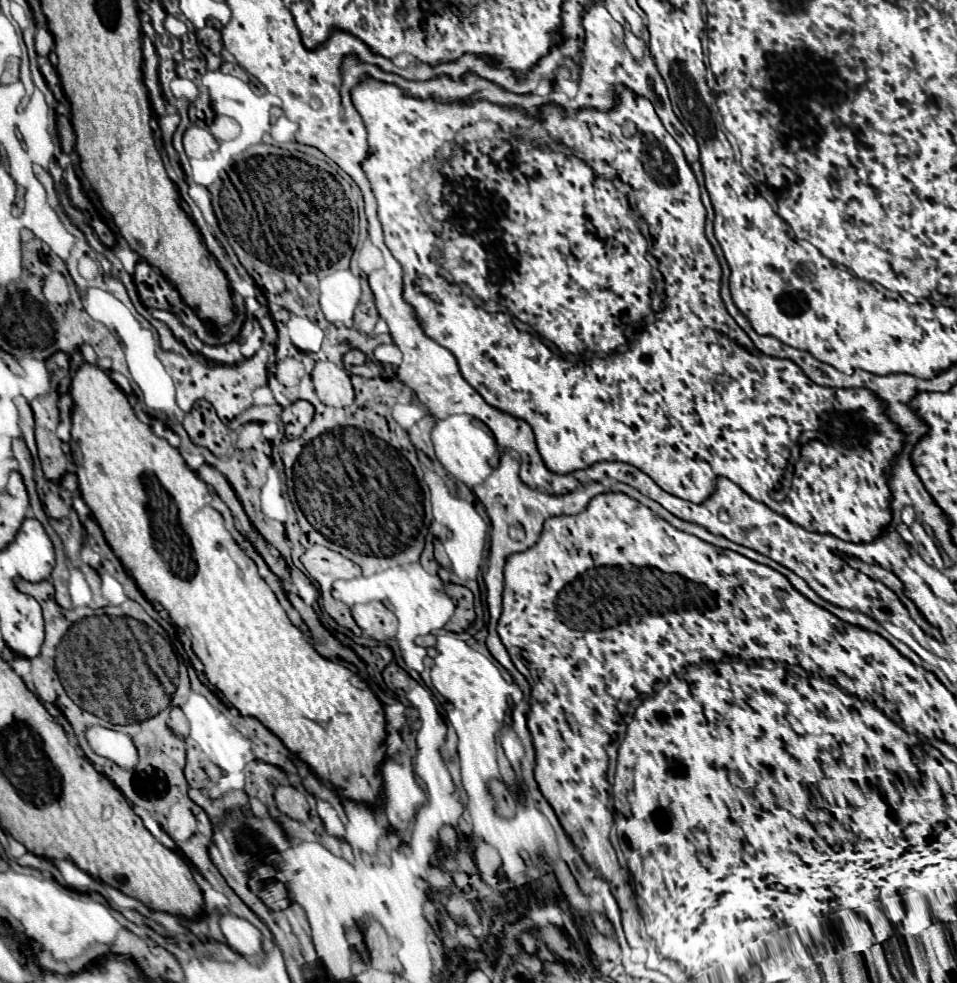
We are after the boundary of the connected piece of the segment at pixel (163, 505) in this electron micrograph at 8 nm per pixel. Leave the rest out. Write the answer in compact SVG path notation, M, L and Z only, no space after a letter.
M82 363L72 379L70 385L70 395L74 401L72 407L72 439L70 439L70 449L72 449L72 457L76 463L76 475L78 475L78 483L80 483L80 493L82 499L86 501L86 505L90 507L94 519L98 521L98 525L104 531L104 537L108 541L108 545L112 547L112 551L116 553L116 557L122 561L122 565L130 571L130 575L134 577L134 581L138 583L140 591L146 595L148 601L158 601L170 615L170 621L180 627L192 641L192 649L194 653L200 657L200 661L204 663L204 673L208 677L208 681L242 713L242 715L250 715L256 717L258 721L262 721L276 737L280 737L280 741L302 761L306 761L310 765L310 769L322 779L332 783L338 793L342 797L350 797L350 799L358 799L358 801L366 801L366 803L374 803L376 795L378 795L378 767L384 761L384 725L386 725L386 717L384 717L384 705L378 701L378 697L368 689L368 685L364 681L360 681L348 667L330 661L326 657L322 657L306 639L306 635L292 625L292 621L288 619L284 607L278 603L274 591L270 589L270 585L260 577L256 563L246 555L246 551L242 549L242 545L238 545L238 541L230 535L230 531L224 527L224 519L222 515L212 507L212 491L208 489L208 485L192 471L188 469L184 457L180 455L180 451L176 447L172 447L166 439L156 437L150 429L150 425L142 423L136 415L134 409L130 407L124 391L110 379L108 371L100 369L98 365L92 363Z

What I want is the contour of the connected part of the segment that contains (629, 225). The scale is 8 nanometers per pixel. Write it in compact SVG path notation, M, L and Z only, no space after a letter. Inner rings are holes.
M368 79L368 81L364 81L364 83L360 83L360 85L356 85L356 87L354 87L354 89L352 89L352 101L354 101L354 107L356 107L356 109L358 109L358 113L360 113L360 115L362 115L362 119L364 119L364 125L366 125L366 129L368 129L368 145L370 145L370 147L372 147L372 153L370 153L370 157L368 157L368 159L366 159L366 161L364 161L364 163L362 163L362 167L364 167L364 171L366 171L366 175L368 175L368 179L370 179L370 183L372 183L372 191L374 191L374 195L376 195L376 199L378 199L378 217L380 217L380 223L382 223L382 227L384 227L384 241L386 241L386 245L388 245L388 249L390 249L390 253L392 253L392 255L394 255L394 257L396 257L396 259L398 259L398 261L400 261L400 265L402 265L402 269L404 269L404 285L406 285L406 287L404 287L404 297L406 297L406 301L410 301L410 305L414 305L414 309L416 309L416 315L418 315L418 319L420 319L420 321L422 321L422 329L424 329L424 331L426 331L426 335L428 335L428 337L432 337L432 339L434 339L434 341L436 341L436 343L440 343L440 345L442 345L442 347L446 347L446 349L448 349L448 351L452 351L452 353L454 353L454 357L456 357L456 359L458 359L458 365L460 365L460 371L462 371L462 377L464 377L464 379L466 379L466 381L468 381L468 383L470 383L470 385L472 385L472 387L474 387L474 389L476 389L476 391L478 391L478 393L480 393L480 395L482 395L482 397L484 397L484 401L486 401L486 403L490 403L490 405L492 405L492 407L498 407L498 409L502 409L502 411L506 411L506 413L510 413L510 415L514 415L514 417L520 417L520 419L524 419L524 421L528 421L528 423L530 423L530 425L532 425L532 429L534 429L534 435L536 435L536 443L538 443L538 451L540 451L540 455L542 455L542 459L544 459L544 463L546 463L546 467L548 467L548 469L550 469L550 471L554 471L554 473L562 473L562 475L564 475L564 473L572 473L572 471L576 471L576 469L586 469L586 467L588 467L588 465L594 465L594 463L598 463L598 461L622 461L622 463L628 463L628 465L634 465L634 467L638 467L638 469L640 469L640 471L644 471L644 473L646 473L646 475L648 475L648 477L650 477L650 479L652 479L652 481L654 481L654 483L656 483L656 485L658 485L658 487L662 487L662 489L664 489L664 491L668 491L668 493L672 493L672 495L676 495L676 497L680 497L680 499L686 499L686 501L692 501L692 503L702 503L702 501L704 501L704 499L706 499L706 497L710 497L710 493L712 493L712 491L714 491L714 479L716 479L716 477L718 477L718 475L724 475L724 477L728 477L728 479L730 479L730 481L734 481L734 483L736 483L736 485L738 485L738 487L742 487L742 489L744 489L744 491L746 491L746 493L748 493L748 495L750 495L750 497L752 497L752 499L758 499L758 501L762 501L762 503L766 503L766 505L768 505L768 507L770 507L770 509L774 509L774 511L776 511L776 513L782 513L782 515L784 515L784 517L788 517L788 519L790 519L790 521L794 521L794 523L798 523L798 525L800 525L800 527L804 527L804 529L808 529L808 531L818 531L818 533L832 533L832 535L836 535L836 537L838 537L838 539L842 539L842 541L852 541L852 543L870 543L870 541L874 541L874 539L876 539L876 537L880 537L880 535L882 535L882 533L884 533L884 531L888 531L888 527L890 527L890 521L892 521L892 507L890 507L890 503L892 503L892 491L890 491L890 485L888 485L888 481L890 481L890 471L892 471L892 467L894 467L894 461L896 461L896 457L898 457L898 453L900 453L900 451L902 451L902 441L904 441L904 431L902 431L902 429L900 429L900 425L898 425L898 423L894 423L894 421L892 421L892 419L890 419L890 417L888 417L888 413L886 413L886 403L884 403L884 401L882 401L882 399L880 399L880 397L878 397L878 395L876 395L876 393L874 393L874 391L870 391L870 389L866 389L866 387L862 387L862 389L826 389L826 387L820 387L820 385L816 385L816 383L814 383L814 381L810 381L810 377L806 377L806 373L802 373L802 369L800 369L800 367L798 367L798 365L796 365L796 363L794 363L794 361L790 361L790 359L776 359L776 357L766 357L766 355L764 355L764 353L758 353L758 351L754 351L754 349L748 349L748 347L754 347L754 345L750 345L750 337L746 337L746 333L744 333L744 331L742 331L742 329L738 329L738 323L736 323L736 321L734 321L734 319L732 319L732 317L730 317L730 313L726 313L726 307L724 307L724 303L722 303L722 299L720 299L720 275L722 275L722 271L720 271L720 263L718 263L718 257L716 257L716 253L714 253L714 249L712 249L712 245L710 245L710 243L708 243L708 239L706 239L706 235L704 235L704 221L706 221L706 209L704 209L704 205L702 205L702 201L700 201L700 187L698 187L698 183L696 183L696 177L694 177L694 173L692 173L692 169L690 169L690 165L686 165L686 159L684 159L684 153L682 153L682 149L680 149L680 145L678 145L678 143L676 143L676 141L674 141L674 137L672 137L672 135L670 135L670 133L668 133L668 131L666 131L666 129L664 129L664 125L662 125L662 121L660 121L660 119L658 119L658 115L656 115L656 111L654 111L654 107L652 107L652 105L650 105L650 101L646 101L646 99L644 99L644 97L638 97L638 95L634 95L634 93L630 93L630 89L622 89L622 93L620 93L620 97L622 97L622 101L620 101L620 105L618 105L618 109L612 109L612 111L610 111L610 113L602 113L602 111L590 111L590 109L582 109L582 113L576 113L576 115L574 115L574 117L566 117L566 113L564 113L564 111L562 111L562 109L558 109L558 107L544 107L544 109L542 109L542 113L540 113L540 117L536 117L536 119L542 119L542 121L546 121L546 125L544 125L544 129L546 129L546 133L548 133L548 137L546 137L546 139L540 139L540 141L538 141L538 147L540 147L540 149L538 149L538 147L532 147L532 145L528 145L528 143L526 143L526 141L524 141L524 139L516 139L516 141L514 141L514 145L512 145L512 149L508 149L508 143L506 143L506 141L500 141L500 143L494 143L494 141L490 141L490 139L482 139L482 141L478 141L478 143L470 143L470 145L466 145L466 149L452 149L452 155L450 155L450 159L446 159L446 161L443 161L443 160L444 160L444 159L443 159L443 158L442 158L442 147L444 147L444 143L452 143L452 141L456 141L456 135L458 135L458 131L460 131L460 129L462 129L462 127L466 127L466 125L474 125L474 123L478 123L478 122L480 122L480 121L487 121L487 120L489 120L489 119L490 119L490 117L489 117L489 114L494 114L494 123L498 123L498 125L500 125L500 127L502 127L502 129L504 129L504 131L506 131L506 133L518 133L518 131L520 131L520 133L528 133L528 131L530 131L530 129L532 129L532 125L534 125L534 119L532 119L532 117L524 117L524 113L522 113L522 111L518 111L518 109L500 109L500 107L496 107L496 105L494 105L494 104L492 104L492 103L488 103L488 102L487 102L487 101L477 101L477 102L476 102L476 103L474 103L474 105L468 105L468 107L466 107L466 105L442 105L442 103L436 103L436 101L418 101L418 99L412 99L412 97L406 97L406 95L404 95L404 93L402 93L402 89L398 89L398 87L396 87L396 85L386 85L386 83L378 83L378 81L374 81L374 79ZM628 119L630 119L630 121L632 121L632 123L636 123L636 127L638 127L638 135L634 135L634 137L630 137L630 139L628 139L628 137L624 137L624 135L622 135L622 123L624 123L624 121L628 121ZM560 143L562 143L562 145L566 145L566 147L568 147L568 149L570 149L570 151L572 151L572 153L574 153L574 155L580 155L580 157L582 157L582 159L586 159L586 161L592 161L592 159L595 159L595 160L593 160L593 163L592 163L592 169L593 169L593 170L594 170L594 171L592 171L592 169L590 169L590 167L588 167L588 165L586 165L586 163L584 163L584 161L580 161L580 159L578 159L578 157L572 157L572 155L564 155L564 153L560 153L560 151L558 151L558 149L560 149ZM429 214L432 214L432 215L434 215L434 217L438 217L438 219L440 219L440 221L438 221L438 220L436 220L436 221L435 221L435 225L441 225L441 221L442 221L442 223L444 223L444 233L442 233L442 234L441 234L441 233L440 233L440 229L438 229L438 228L437 228L437 227L436 227L436 226L434 226L434 225L433 225L433 224L431 224L431 225L430 225L430 227L428 227L428 223L426 223L426 219L425 219L425 217L429 217ZM634 215L636 215L636 217L640 217L640 219L644 219L644 221L646 221L646 224L645 224L645 223L644 223L644 221L643 221L643 220L640 220L640 221L639 221L639 228L640 228L640 230L641 230L641 233L642 233L642 234L643 234L643 235L645 235L645 237L647 237L647 238L648 238L648 240L649 240L649 241L650 241L650 237L652 237L652 245L650 245L650 255L652 255L652 256L648 256L648 258L649 258L649 259L648 259L648 261L649 261L649 262L650 262L650 263L648 263L648 261L646 261L646 247L648 247L648 243L646 243L646 239L644 239L644 237L642 237L642 235L640 235L640 231L638 231L638 225L636 225L636 221L638 221L638 219L636 219L636 217L634 217ZM652 275L653 275L653 277L654 277L654 283L655 283L655 285L656 285L656 290L655 290L655 294L654 294L654 295L653 295L653 296L652 296L652 297L651 297L651 301L652 301L652 309L653 309L653 314L650 314L650 315L648 315L648 313L650 313L650 295L652 295L652 293L654 293L654 283L652 283ZM454 283L458 283L458 285L468 285L468 287L470 287L470 289L472 289L472 293L474 293L474 295L476 295L476 297L478 297L478 299L480 299L480 301L488 301L488 297L494 297L494 299L496 299L496 301L489 301L489 302L488 302L488 303L489 303L489 304L490 304L490 305L492 305L492 306L485 306L485 309L484 309L484 307L476 307L476 303L474 303L474 301L472 301L472 299L470 299L470 297L468 297L468 295L464 295L464 293L462 293L462 291L460 291L460 287L456 287L456 285L454 285ZM498 301L500 301L500 303L504 303L504 305L506 305L506 307L508 307L508 313L514 313L514 317L518 317L518 321L522 321L522 323L528 323L528 325L530 325L530 327L532 327L532 331L534 331L534 333L536 333L536 335L540 335L540 333L542 333L542 337L544 337L544 333L546 333L546 337L544 337L544 339L546 339L546 341L548 341L548 343L552 343L552 345L556 345L556 347L558 347L558 349L560 349L560 351L562 351L562 353L572 353L572 355L580 355L580 353L582 353L582 351L586 351L586 349L590 349L590 351L606 351L606 353L608 353L608 355L604 355L604 357L598 357L598 355L594 355L594 357L592 357L592 359L584 359L584 361L582 361L582 363L574 363L574 361L572 361L572 359L568 359L568 357L562 357L562 355L558 355L558 353L556 353L556 351L554 351L554 349L552 349L552 347L550 347L550 345L546 345L546 343L544 343L544 341L540 341L540 339L538 339L538 337L532 337L532 335L530 335L530 333L524 333L524 331L518 331L518 329L516 329L516 327L514 327L514 323L512 323L512 317L510 317L510 315L508 315L508 313L488 313L488 312L498 312L498 311L505 311L505 310L506 310L506 307L505 307L505 306L504 306L504 305L502 305L502 304L500 304L500 303L499 303L499 302L498 302ZM646 315L648 315L648 316L647 316L647 318L646 318L646 320L645 320L645 321L646 321L646 322L649 322L649 323L652 323L652 325L646 325L646 327L644 327L644 329L640 329L640 331L636 331L636 333L634 333L634 332L635 332L635 329L634 329L634 328L632 328L632 327L631 327L631 326L630 326L630 325L626 325L626 321L628 321L628 323L638 323L638 321L642 321L642 319L644 319L644 317L646 317ZM626 336L627 336L627 337L630 337L630 341L628 341L628 347L626 347L626 351L614 351L614 349L616 349L616 347L618 347L618 345L624 345L624 343L626 343Z

